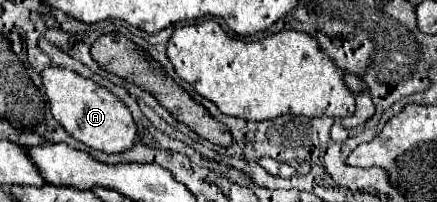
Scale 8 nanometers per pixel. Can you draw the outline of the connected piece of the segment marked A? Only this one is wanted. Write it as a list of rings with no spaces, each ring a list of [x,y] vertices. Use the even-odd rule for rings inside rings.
[[[47,66],[41,72],[41,84],[45,88],[45,96],[51,106],[53,118],[79,142],[91,146],[95,150],[113,154],[125,152],[133,146],[137,138],[137,126],[129,114],[129,108],[107,88],[95,84],[89,78],[79,76],[73,70]]]

